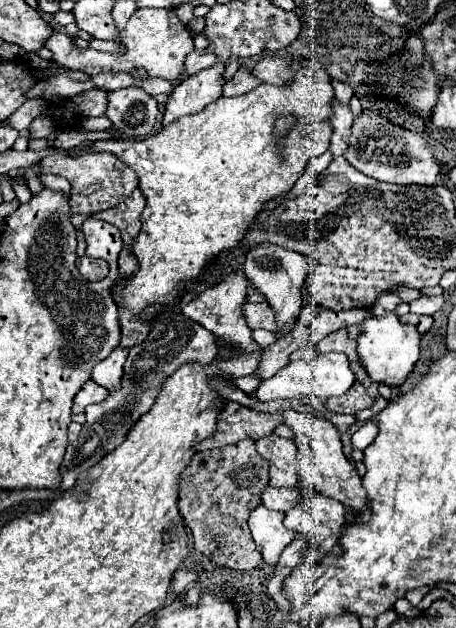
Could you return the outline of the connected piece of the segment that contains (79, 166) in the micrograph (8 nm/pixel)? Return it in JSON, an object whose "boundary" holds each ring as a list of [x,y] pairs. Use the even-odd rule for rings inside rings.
{"boundary":[[[61,152],[49,154],[39,162],[41,174],[59,174],[71,182],[70,206],[73,214],[95,214],[123,202],[137,186],[137,174],[129,166],[125,166],[111,152],[93,152],[83,156],[65,156]]]}

